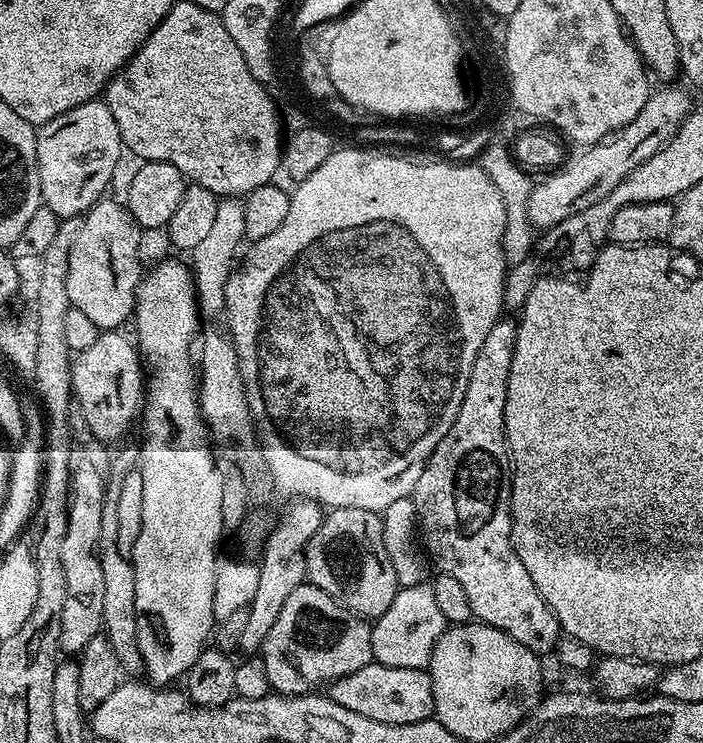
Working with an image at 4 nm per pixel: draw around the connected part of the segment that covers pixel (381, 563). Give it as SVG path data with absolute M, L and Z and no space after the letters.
M334 508L325 515L318 534L310 538L304 551L307 583L326 590L330 598L369 622L386 614L398 587L384 549L383 525L381 513L361 508Z

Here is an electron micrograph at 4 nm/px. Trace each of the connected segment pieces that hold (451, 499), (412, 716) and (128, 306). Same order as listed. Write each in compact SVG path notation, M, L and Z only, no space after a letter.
M507 318L496 320L494 326L490 326L490 331L486 334L486 339L482 341L482 346L478 346L478 358L474 358L474 366L470 370L470 378L466 382L466 394L462 398L462 406L454 418L454 426L450 426L450 430L446 430L442 442L438 442L438 446L430 454L430 458L422 470L422 478L418 478L418 486L414 486L411 498L416 504L418 532L431 563L435 567L437 564L443 575L455 578L466 590L466 594L470 594L470 610L473 617L479 623L489 624L510 634L510 638L514 638L516 642L522 642L522 646L526 646L530 651L545 654L544 652L551 653L557 642L562 639L562 629L556 620L556 615L546 606L542 594L538 594L538 586L534 586L530 574L526 574L526 566L522 566L518 554L512 549L512 457L508 451L508 439L506 438L506 390L510 382L510 362L514 362L516 326L515 319L507 320Z
M375 662L354 670L354 674L343 676L327 685L326 694L338 706L362 714L362 718L374 718L383 724L409 724L433 719L434 686L428 671L422 668L382 666Z
M101 198L84 213L84 221L82 222L82 230L79 231L78 238L75 239L74 246L71 247L69 256L69 274L66 275L66 290L70 294L70 302L72 307L82 310L87 314L92 321L94 326L98 326L101 330L116 330L124 324L133 319L136 311L136 291L140 285L142 279L142 268L140 272L140 235L142 235L142 229L139 224L136 223L136 219L128 213L127 207L123 203L120 204L116 200L108 200L109 198Z

